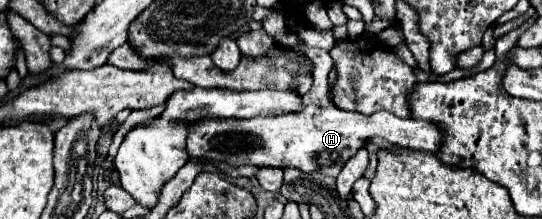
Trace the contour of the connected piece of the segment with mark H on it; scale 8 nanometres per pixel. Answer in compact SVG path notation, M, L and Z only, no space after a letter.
M322 48L308 50L310 60L314 62L314 86L308 96L302 96L304 108L292 116L270 116L270 118L216 118L216 120L198 120L188 128L186 152L192 158L210 158L220 160L230 166L270 166L286 168L294 166L304 172L320 170L328 176L338 176L346 160L350 160L360 148L370 140L386 140L392 146L436 152L440 148L440 130L434 124L414 118L398 118L392 112L376 112L364 116L358 112L346 112L336 108L328 98L328 76L332 70L330 52Z

